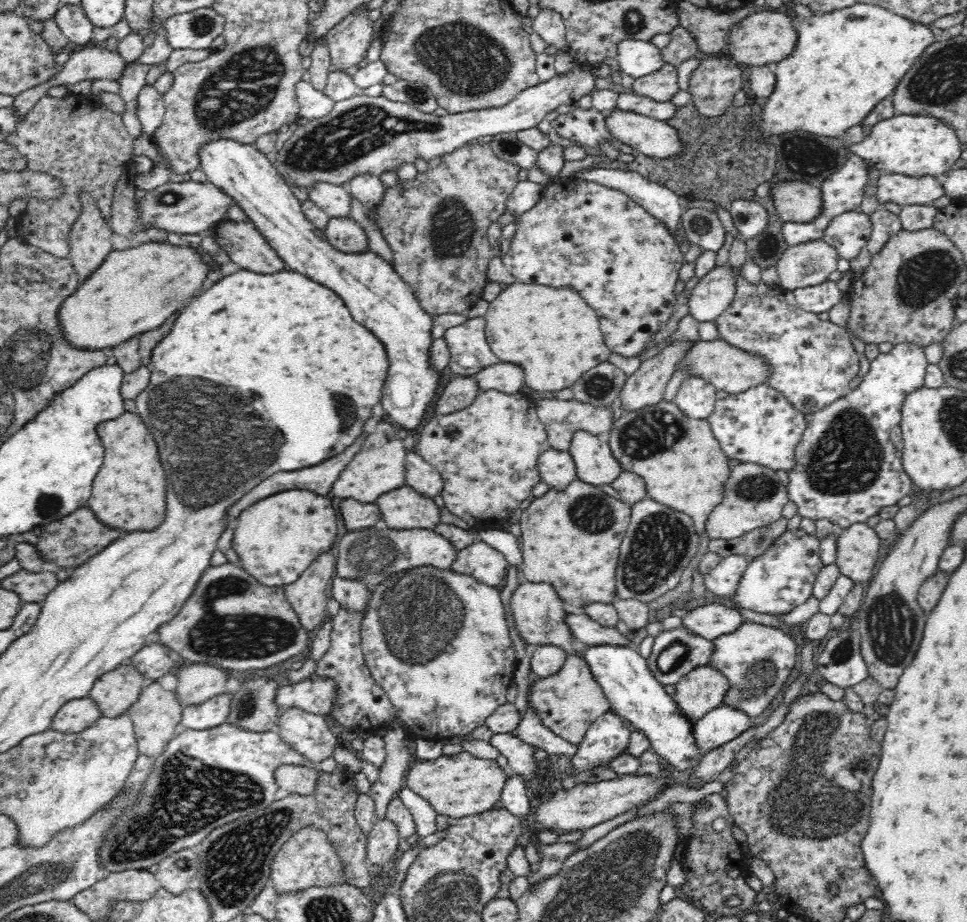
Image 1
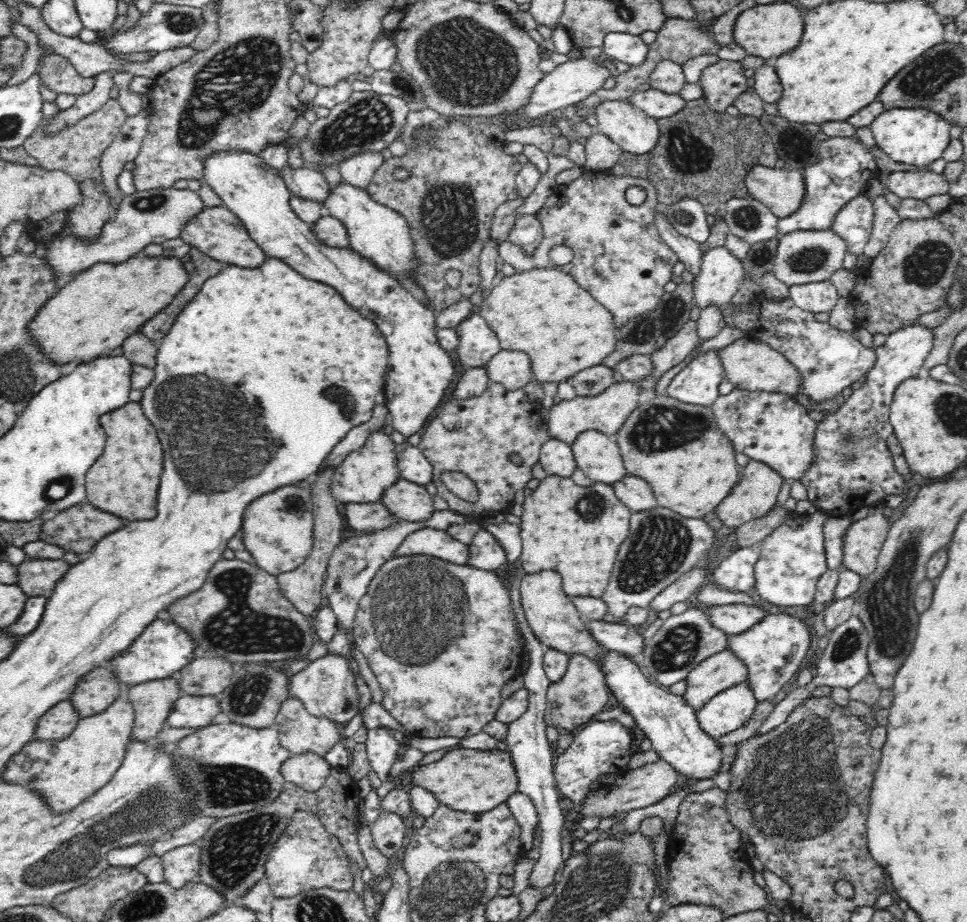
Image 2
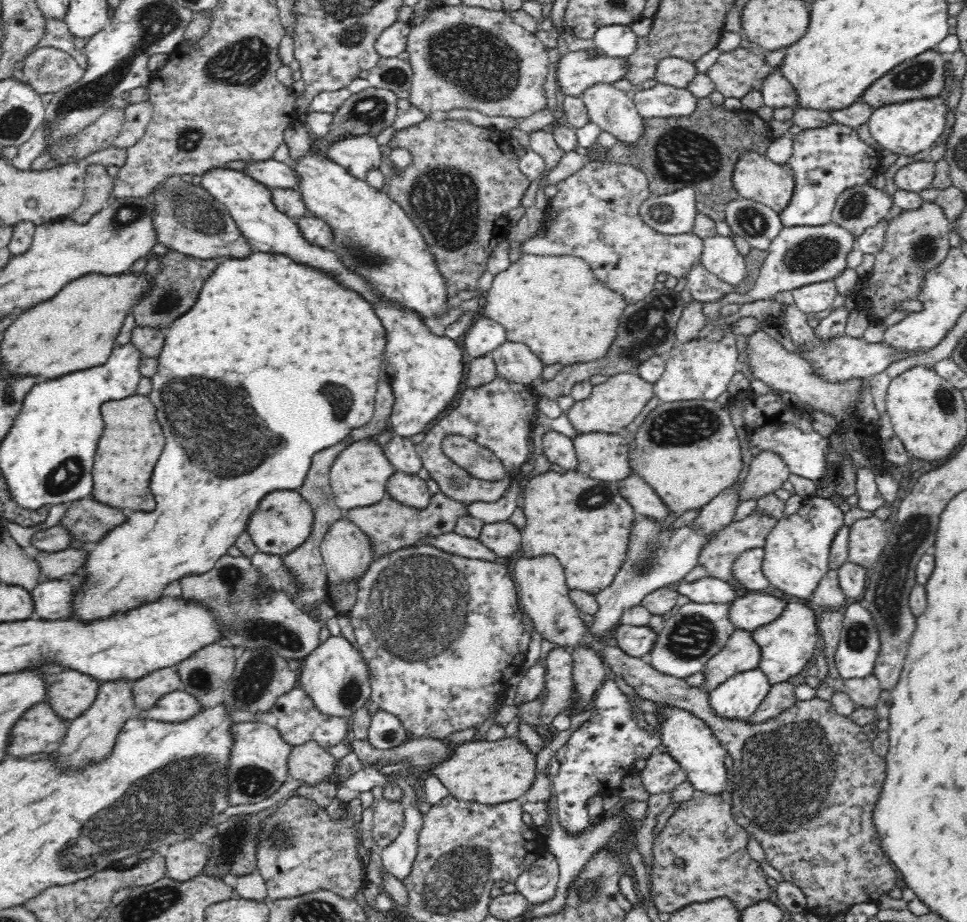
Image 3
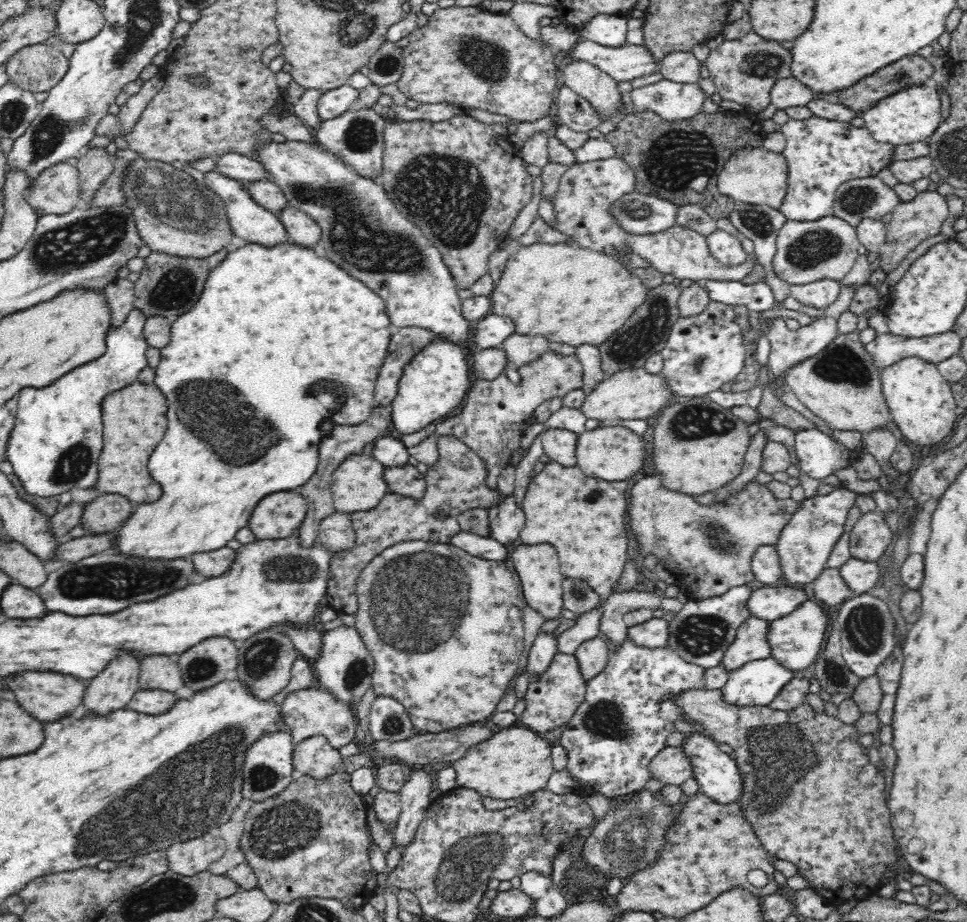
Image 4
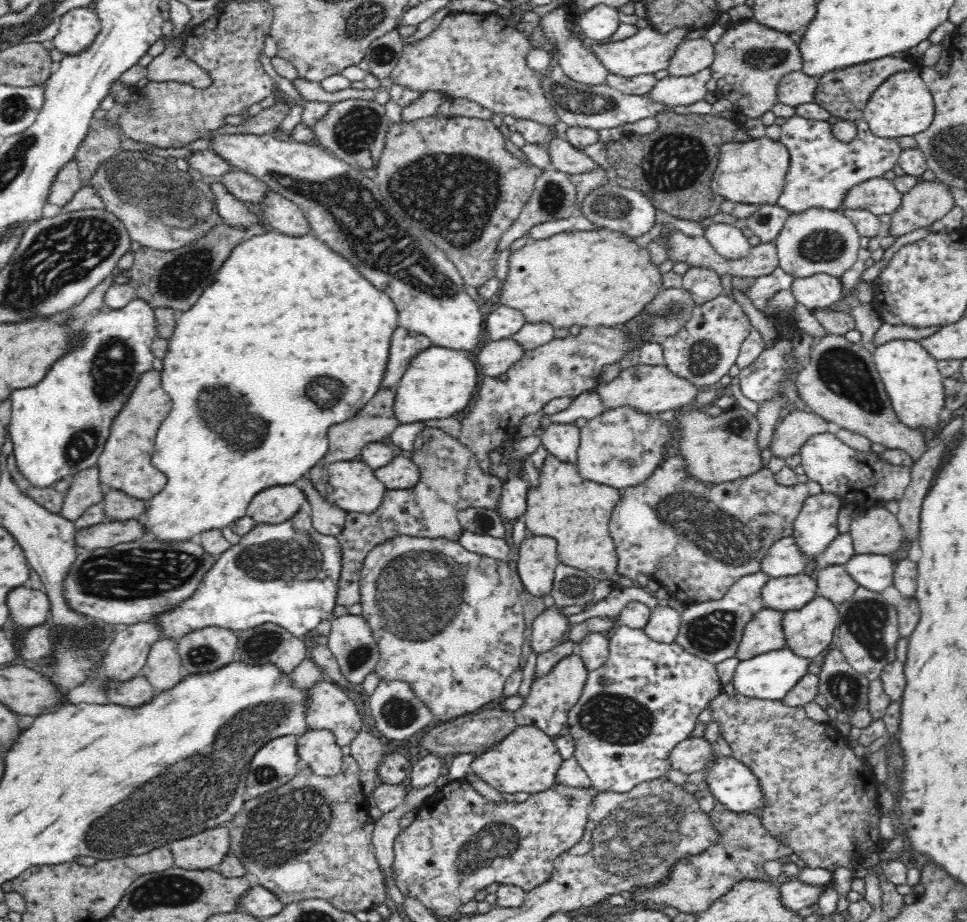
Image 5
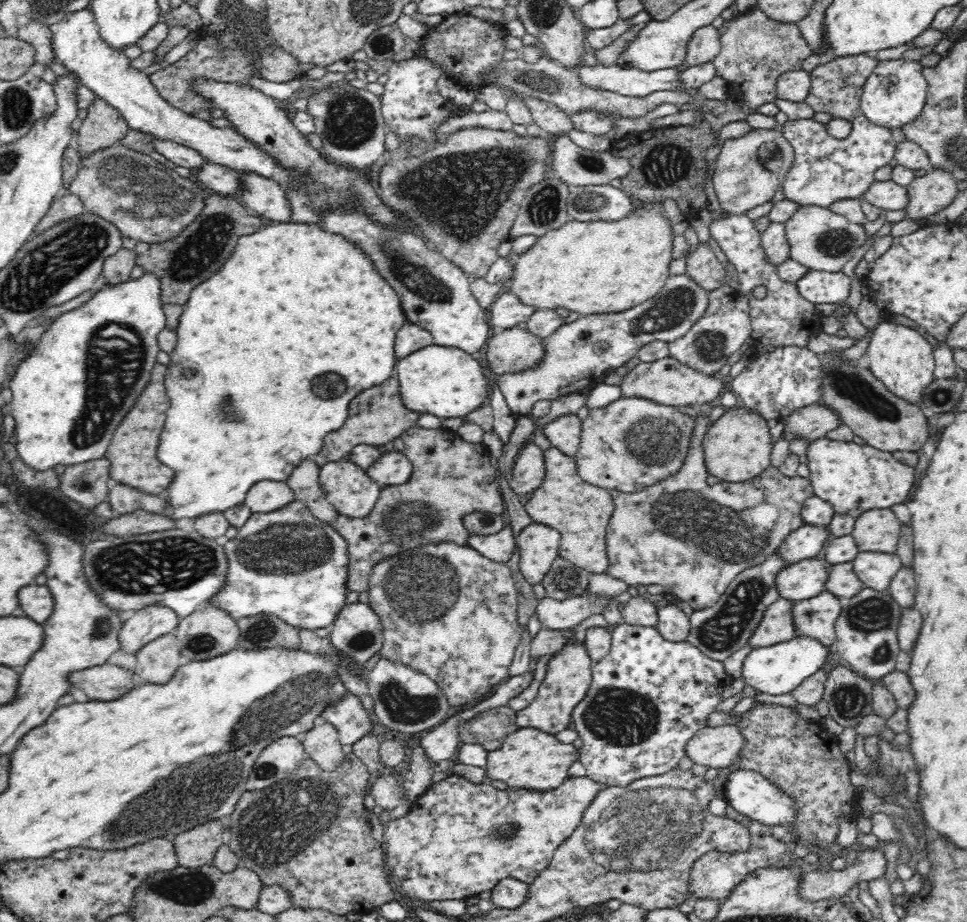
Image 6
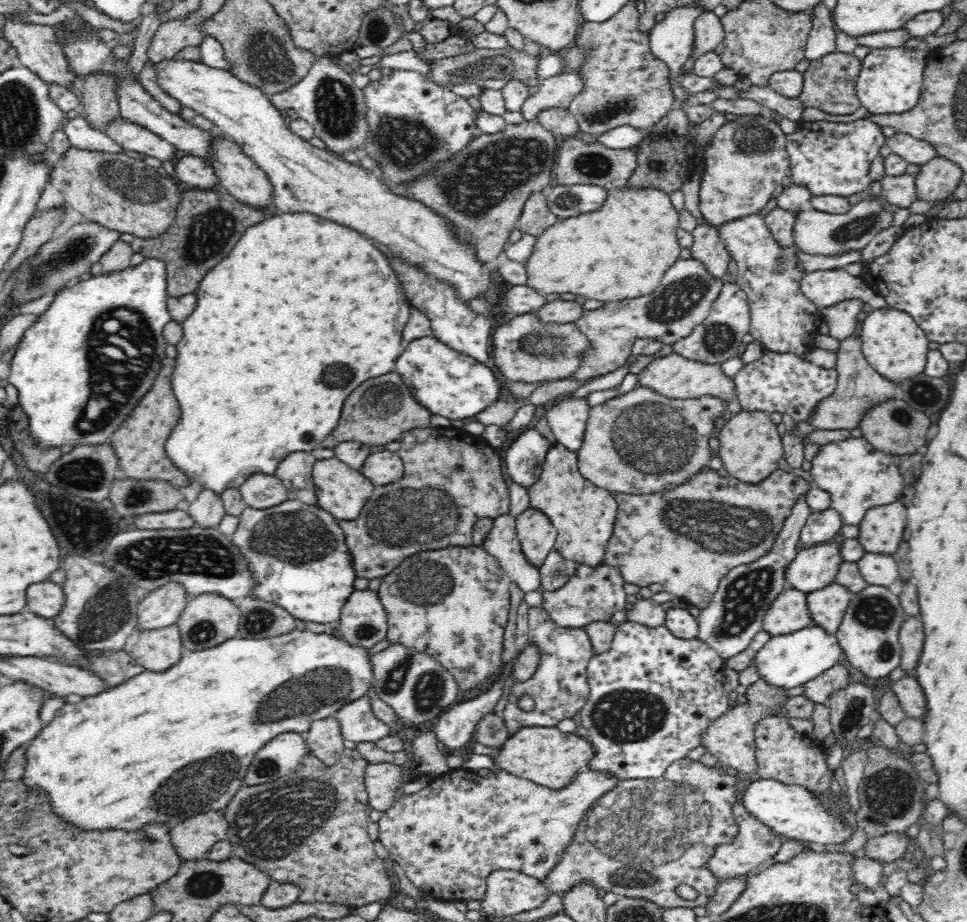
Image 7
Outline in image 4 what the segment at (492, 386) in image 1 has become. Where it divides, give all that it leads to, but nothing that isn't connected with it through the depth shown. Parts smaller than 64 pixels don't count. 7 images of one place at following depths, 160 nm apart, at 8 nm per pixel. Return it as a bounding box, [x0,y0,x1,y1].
[500,333,549,370]

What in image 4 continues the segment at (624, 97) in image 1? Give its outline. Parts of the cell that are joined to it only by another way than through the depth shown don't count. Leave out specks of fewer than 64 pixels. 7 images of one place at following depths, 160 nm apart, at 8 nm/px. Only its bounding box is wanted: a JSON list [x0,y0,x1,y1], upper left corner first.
[627,79,707,121]

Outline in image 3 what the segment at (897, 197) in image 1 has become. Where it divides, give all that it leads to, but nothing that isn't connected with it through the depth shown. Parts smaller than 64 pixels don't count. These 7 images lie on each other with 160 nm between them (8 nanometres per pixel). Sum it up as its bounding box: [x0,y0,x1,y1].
[894,159,935,193]

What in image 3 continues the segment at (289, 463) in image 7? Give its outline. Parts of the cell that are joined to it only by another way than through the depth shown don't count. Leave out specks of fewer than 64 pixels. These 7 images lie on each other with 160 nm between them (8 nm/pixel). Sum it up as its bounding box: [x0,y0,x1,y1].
[321,517,376,609]

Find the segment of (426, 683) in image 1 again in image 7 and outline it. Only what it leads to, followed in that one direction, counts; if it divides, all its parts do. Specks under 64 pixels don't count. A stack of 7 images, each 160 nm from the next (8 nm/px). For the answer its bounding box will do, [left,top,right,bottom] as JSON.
[376,545,512,698]

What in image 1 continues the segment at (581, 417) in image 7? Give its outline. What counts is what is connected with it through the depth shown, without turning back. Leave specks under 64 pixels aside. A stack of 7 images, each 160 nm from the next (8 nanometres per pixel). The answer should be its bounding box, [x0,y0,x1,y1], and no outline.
[537,449,576,490]

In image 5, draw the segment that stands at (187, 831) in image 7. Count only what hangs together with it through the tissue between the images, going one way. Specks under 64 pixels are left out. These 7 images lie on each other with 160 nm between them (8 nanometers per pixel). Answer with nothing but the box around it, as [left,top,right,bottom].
[169,826,230,870]

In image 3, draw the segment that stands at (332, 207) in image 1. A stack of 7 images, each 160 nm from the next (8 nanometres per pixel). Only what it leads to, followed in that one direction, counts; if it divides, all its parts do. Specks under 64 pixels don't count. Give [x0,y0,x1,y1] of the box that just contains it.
[244,159,301,191]

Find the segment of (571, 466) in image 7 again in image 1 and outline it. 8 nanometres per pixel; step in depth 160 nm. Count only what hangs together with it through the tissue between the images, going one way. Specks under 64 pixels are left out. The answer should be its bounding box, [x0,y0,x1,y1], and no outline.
[518,479,631,608]

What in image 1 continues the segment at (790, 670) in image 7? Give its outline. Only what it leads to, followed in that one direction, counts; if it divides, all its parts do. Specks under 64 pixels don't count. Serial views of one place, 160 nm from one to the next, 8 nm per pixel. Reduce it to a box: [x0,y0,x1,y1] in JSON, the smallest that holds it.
[693,703,750,753]

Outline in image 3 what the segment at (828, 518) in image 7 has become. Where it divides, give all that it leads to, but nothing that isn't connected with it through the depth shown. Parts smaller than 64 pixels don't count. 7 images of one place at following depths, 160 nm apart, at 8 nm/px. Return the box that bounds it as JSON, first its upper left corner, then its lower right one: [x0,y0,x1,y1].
[733,548,768,592]

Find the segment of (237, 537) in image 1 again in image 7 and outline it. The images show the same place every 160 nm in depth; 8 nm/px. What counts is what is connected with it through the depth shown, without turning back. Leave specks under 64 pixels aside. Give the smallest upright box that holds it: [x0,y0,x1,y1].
[239,475,288,508]

